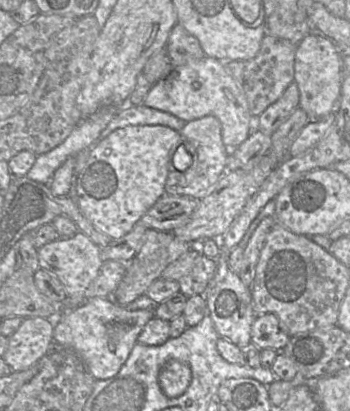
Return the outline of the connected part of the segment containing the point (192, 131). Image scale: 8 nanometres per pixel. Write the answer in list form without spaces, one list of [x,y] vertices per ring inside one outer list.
[[[205,116],[186,122],[179,132],[196,149],[197,167],[193,180],[186,186],[179,183],[182,172],[169,171],[165,182],[165,194],[170,196],[189,196],[197,200],[207,197],[215,189],[217,183],[227,171],[227,159],[230,154],[222,140],[222,127],[220,121],[214,116]]]

